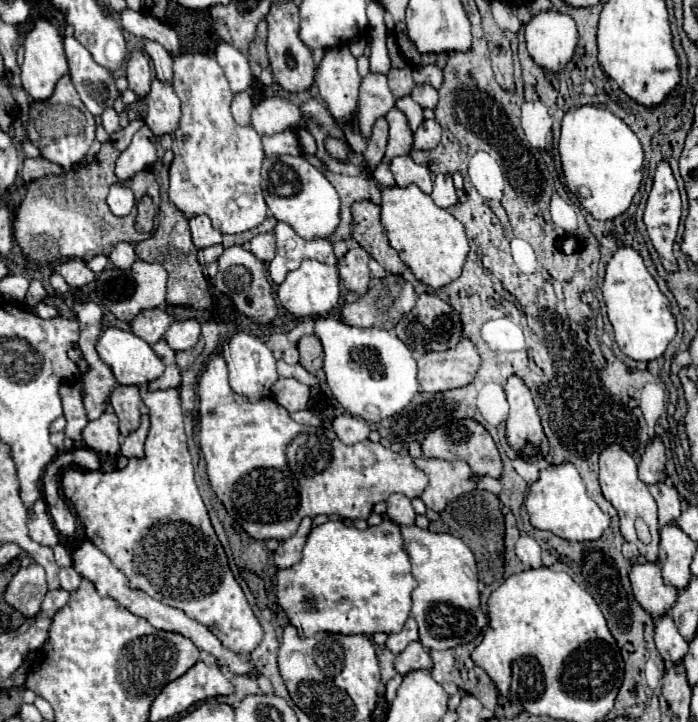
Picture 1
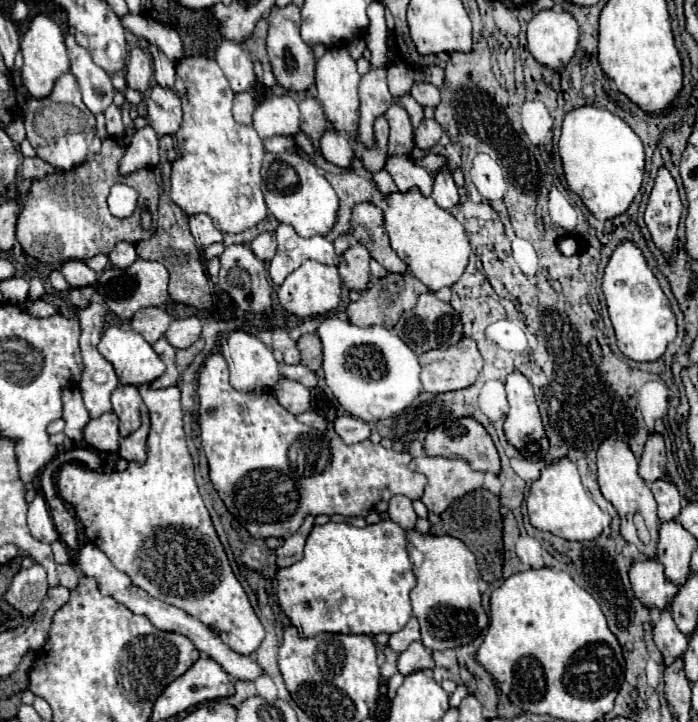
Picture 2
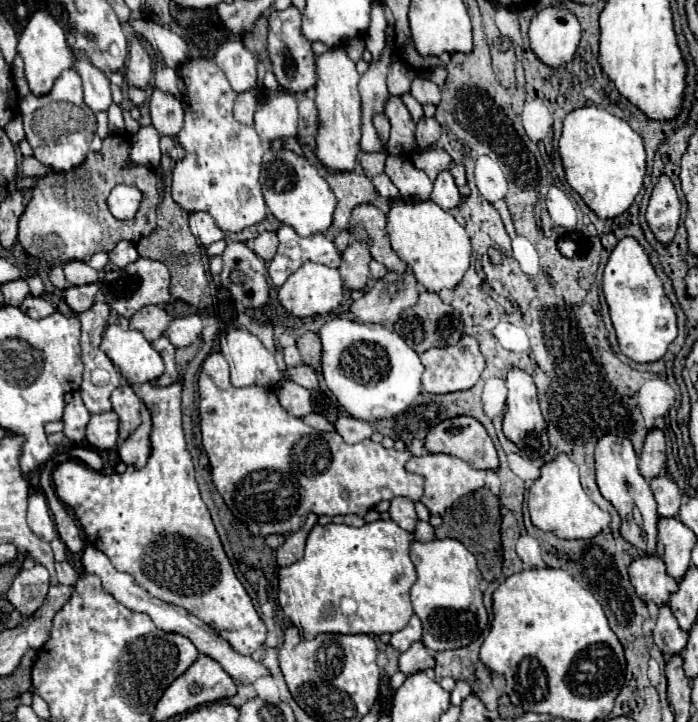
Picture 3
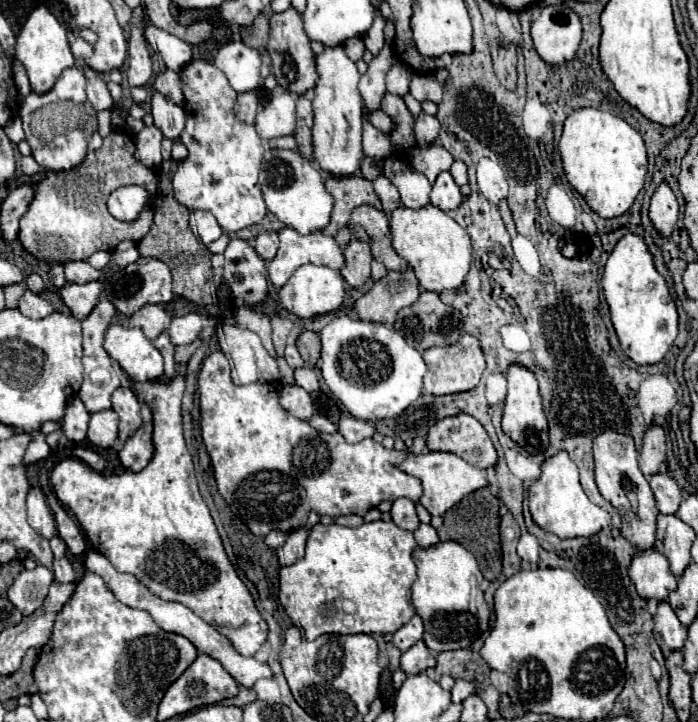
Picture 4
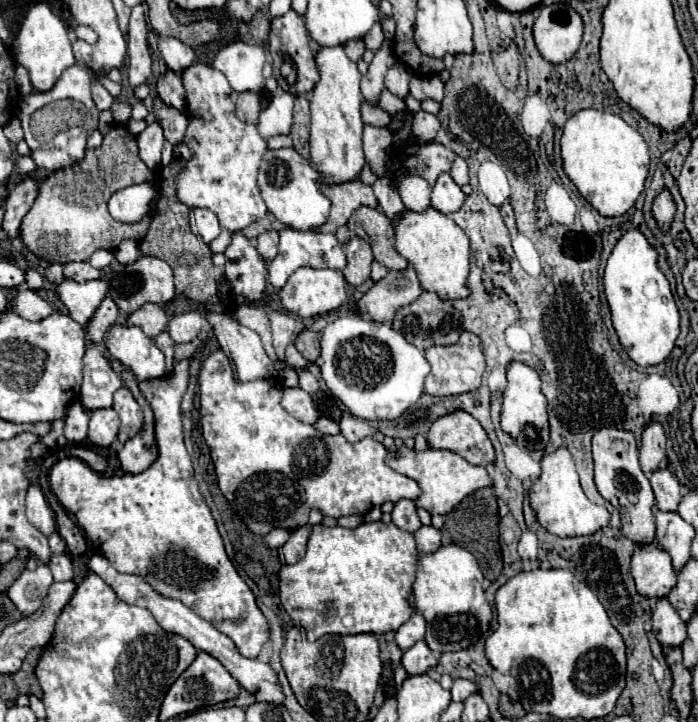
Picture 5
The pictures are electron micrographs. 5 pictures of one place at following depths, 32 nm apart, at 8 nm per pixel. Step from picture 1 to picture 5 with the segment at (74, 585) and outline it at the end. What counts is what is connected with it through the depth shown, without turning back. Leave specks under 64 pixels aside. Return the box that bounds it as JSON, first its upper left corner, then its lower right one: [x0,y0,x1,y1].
[50,556,72,582]

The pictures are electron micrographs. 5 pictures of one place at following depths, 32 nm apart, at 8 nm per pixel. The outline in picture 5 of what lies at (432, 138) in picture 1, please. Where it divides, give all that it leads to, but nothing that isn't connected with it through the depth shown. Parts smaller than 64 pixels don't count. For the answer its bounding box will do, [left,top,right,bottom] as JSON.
[412,110,440,144]

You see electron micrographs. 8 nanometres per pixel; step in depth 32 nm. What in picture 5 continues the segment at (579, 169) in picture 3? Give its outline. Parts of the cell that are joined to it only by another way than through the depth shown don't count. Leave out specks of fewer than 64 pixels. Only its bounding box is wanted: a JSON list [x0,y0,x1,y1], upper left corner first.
[560,108,648,218]

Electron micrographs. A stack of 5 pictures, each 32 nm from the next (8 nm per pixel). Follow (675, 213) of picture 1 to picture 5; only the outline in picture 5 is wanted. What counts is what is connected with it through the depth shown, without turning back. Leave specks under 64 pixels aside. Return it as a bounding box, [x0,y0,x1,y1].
[652,188,676,232]

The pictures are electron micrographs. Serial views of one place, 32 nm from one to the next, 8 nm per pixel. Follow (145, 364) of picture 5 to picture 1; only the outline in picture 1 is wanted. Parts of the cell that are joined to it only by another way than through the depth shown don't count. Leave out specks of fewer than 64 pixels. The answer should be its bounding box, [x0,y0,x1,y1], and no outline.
[96,328,164,386]

